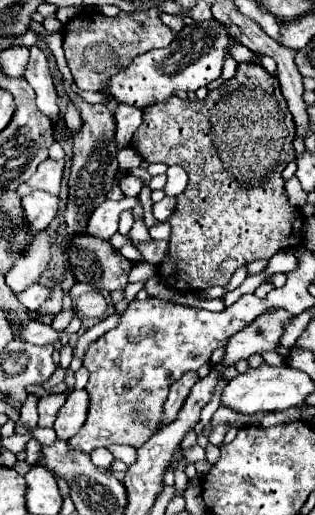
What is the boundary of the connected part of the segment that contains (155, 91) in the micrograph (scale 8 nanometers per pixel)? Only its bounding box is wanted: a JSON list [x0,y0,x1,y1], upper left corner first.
[103,21,235,107]

